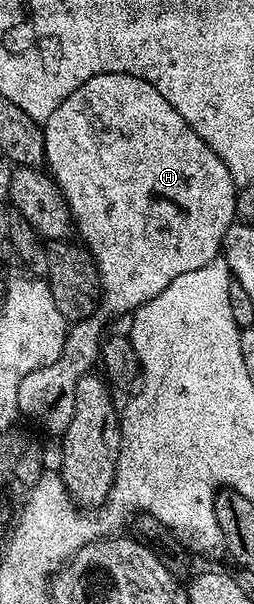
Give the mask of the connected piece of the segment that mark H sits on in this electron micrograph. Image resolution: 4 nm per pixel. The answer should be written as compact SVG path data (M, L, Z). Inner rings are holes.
M105 73L104 75L96 75L92 79L88 79L88 83L76 87L76 91L72 91L72 95L68 95L68 99L64 99L60 103L60 107L56 107L56 111L52 111L52 115L45 121L44 147L46 148L45 168L50 176L54 178L58 190L64 195L64 199L70 208L73 228L76 233L82 236L80 238L81 244L89 249L94 257L98 274L102 280L101 315L86 317L83 321L73 322L66 330L60 359L56 359L56 363L48 363L48 367L40 367L36 371L24 375L24 379L20 383L16 404L17 411L22 412L28 420L43 425L48 432L61 435L65 433L68 423L72 423L72 415L76 407L76 383L80 383L84 374L91 372L99 364L100 342L104 337L102 328L106 325L102 316L118 317L121 313L133 314L141 305L148 303L154 296L160 295L174 279L190 271L197 271L220 256L224 249L226 233L236 221L234 212L236 211L238 195L232 175L228 171L228 167L224 167L220 155L216 155L216 151L212 151L212 147L208 147L208 143L204 143L204 139L200 139L200 135L196 135L196 131L192 131L192 127L188 127L188 123L184 123L184 119L176 111L176 107L172 107L172 103L168 103L168 99L164 99L164 95L160 95L160 91L156 91L156 87L152 87L152 83L148 83L136 75Z

